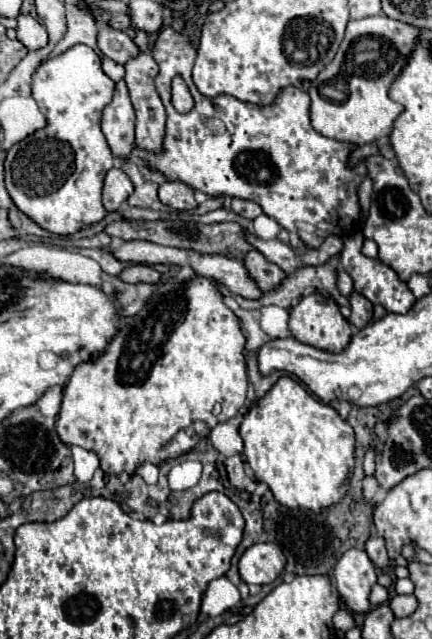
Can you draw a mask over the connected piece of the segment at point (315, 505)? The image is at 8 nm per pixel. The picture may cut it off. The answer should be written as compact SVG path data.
M281 377L251 405L241 419L239 435L255 479L267 483L273 497L285 507L321 511L343 499L347 475L355 465L355 433L329 403L307 395L295 379Z

